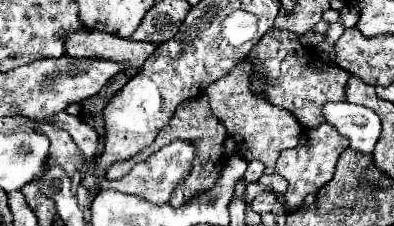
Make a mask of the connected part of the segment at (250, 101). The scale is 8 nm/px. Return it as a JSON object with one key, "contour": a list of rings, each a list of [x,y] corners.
{"contour":[[[244,58],[228,76],[208,84],[206,96],[210,98],[212,114],[226,126],[228,134],[236,140],[236,154],[244,160],[260,160],[266,166],[274,166],[280,152],[294,148],[300,140],[302,126],[296,122],[294,114],[270,104],[264,96],[252,92],[252,74],[256,66]]]}

